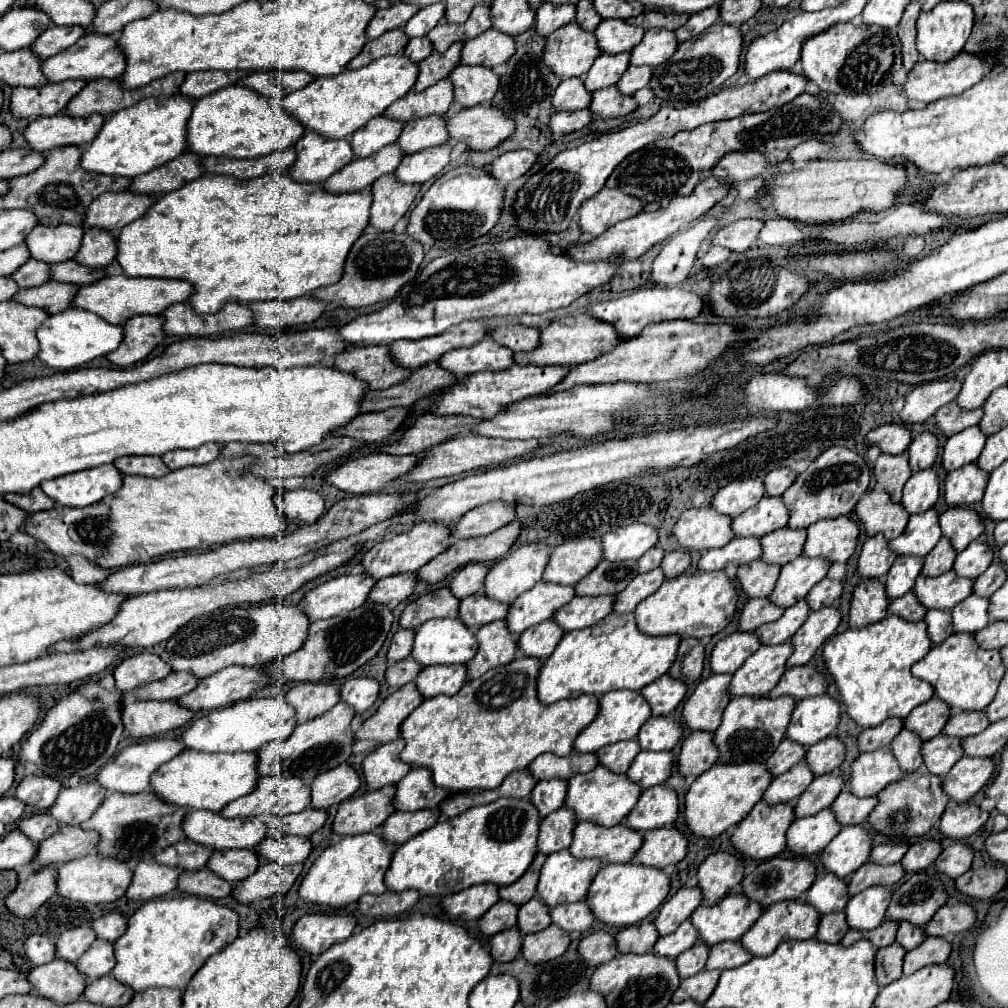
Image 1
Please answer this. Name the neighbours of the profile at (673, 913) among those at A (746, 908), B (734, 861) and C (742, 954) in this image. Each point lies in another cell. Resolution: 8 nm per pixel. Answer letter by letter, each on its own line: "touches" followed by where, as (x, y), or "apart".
A: touches (694, 910)
B: touches (701, 893)
C: apart

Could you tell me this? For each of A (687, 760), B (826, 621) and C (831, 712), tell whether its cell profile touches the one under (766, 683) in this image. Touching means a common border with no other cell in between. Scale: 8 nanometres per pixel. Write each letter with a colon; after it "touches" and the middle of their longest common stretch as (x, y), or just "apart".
A: apart
B: touches (791, 654)
C: apart

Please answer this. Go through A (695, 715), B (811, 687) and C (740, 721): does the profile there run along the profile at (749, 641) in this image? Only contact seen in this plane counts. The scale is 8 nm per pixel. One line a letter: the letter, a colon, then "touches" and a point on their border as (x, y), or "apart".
A: touches (722, 673)
B: apart
C: apart

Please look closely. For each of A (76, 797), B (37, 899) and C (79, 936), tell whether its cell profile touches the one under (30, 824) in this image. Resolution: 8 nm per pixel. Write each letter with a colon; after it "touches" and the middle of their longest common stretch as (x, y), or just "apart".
A: touches (54, 817)
B: apart
C: apart

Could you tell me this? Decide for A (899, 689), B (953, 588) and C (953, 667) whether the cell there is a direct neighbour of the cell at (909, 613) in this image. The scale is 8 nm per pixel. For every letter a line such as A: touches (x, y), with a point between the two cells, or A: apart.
A: touches (905, 618)
B: touches (919, 600)
C: apart

